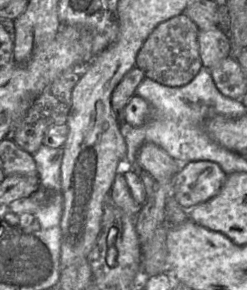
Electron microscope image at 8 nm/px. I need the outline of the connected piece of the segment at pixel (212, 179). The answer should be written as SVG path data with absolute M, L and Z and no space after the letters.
M215 162L180 163L173 181L172 197L185 210L214 197L221 190L227 174Z

